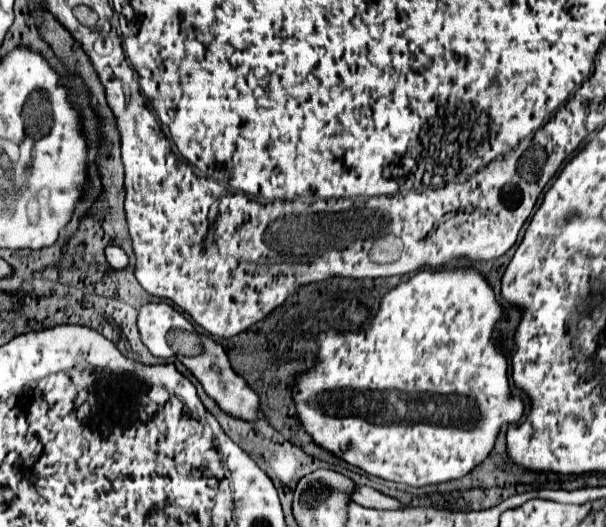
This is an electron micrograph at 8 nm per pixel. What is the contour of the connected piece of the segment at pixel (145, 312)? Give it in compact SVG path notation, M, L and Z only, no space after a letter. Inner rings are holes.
M146 303L138 311L138 331L142 343L154 357L170 359L172 349L166 343L166 333L170 329L194 331L194 325L184 319L176 309L168 303Z

